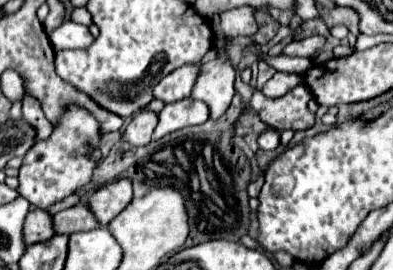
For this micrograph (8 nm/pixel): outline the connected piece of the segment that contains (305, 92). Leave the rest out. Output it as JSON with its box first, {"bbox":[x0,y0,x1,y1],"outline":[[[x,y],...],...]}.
{"bbox":[250,85,314,129],"outline":[[[298,85],[286,95],[277,99],[268,99],[262,95],[260,89],[252,89],[250,105],[260,115],[260,119],[278,129],[308,129],[314,125],[314,115],[308,111],[308,101],[312,99],[310,89],[306,85]]]}

